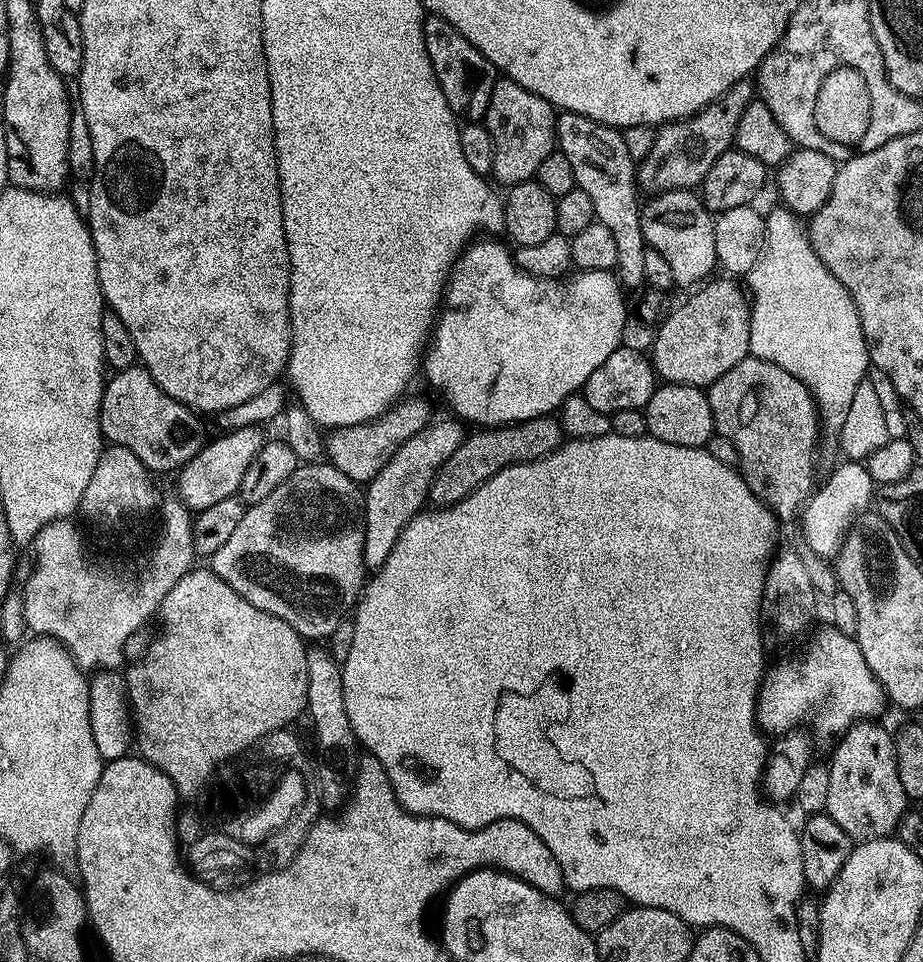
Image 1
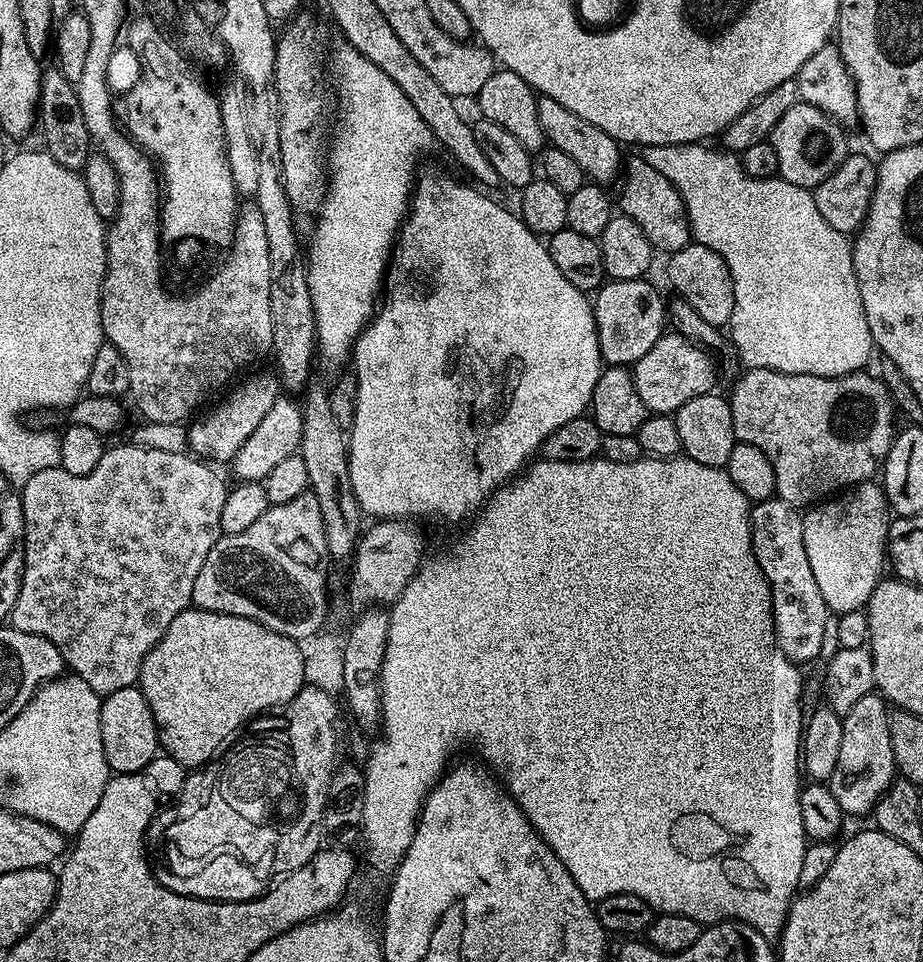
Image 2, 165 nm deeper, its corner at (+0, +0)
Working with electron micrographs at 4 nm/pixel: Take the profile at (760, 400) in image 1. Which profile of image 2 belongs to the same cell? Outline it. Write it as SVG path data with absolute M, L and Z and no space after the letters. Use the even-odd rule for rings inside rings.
M748 368L745 373L735 381L730 395L734 434L739 443L758 446L770 458L779 499L800 510L877 475L898 431L898 409L879 375L861 370L848 376L815 376L785 374L769 368Z

